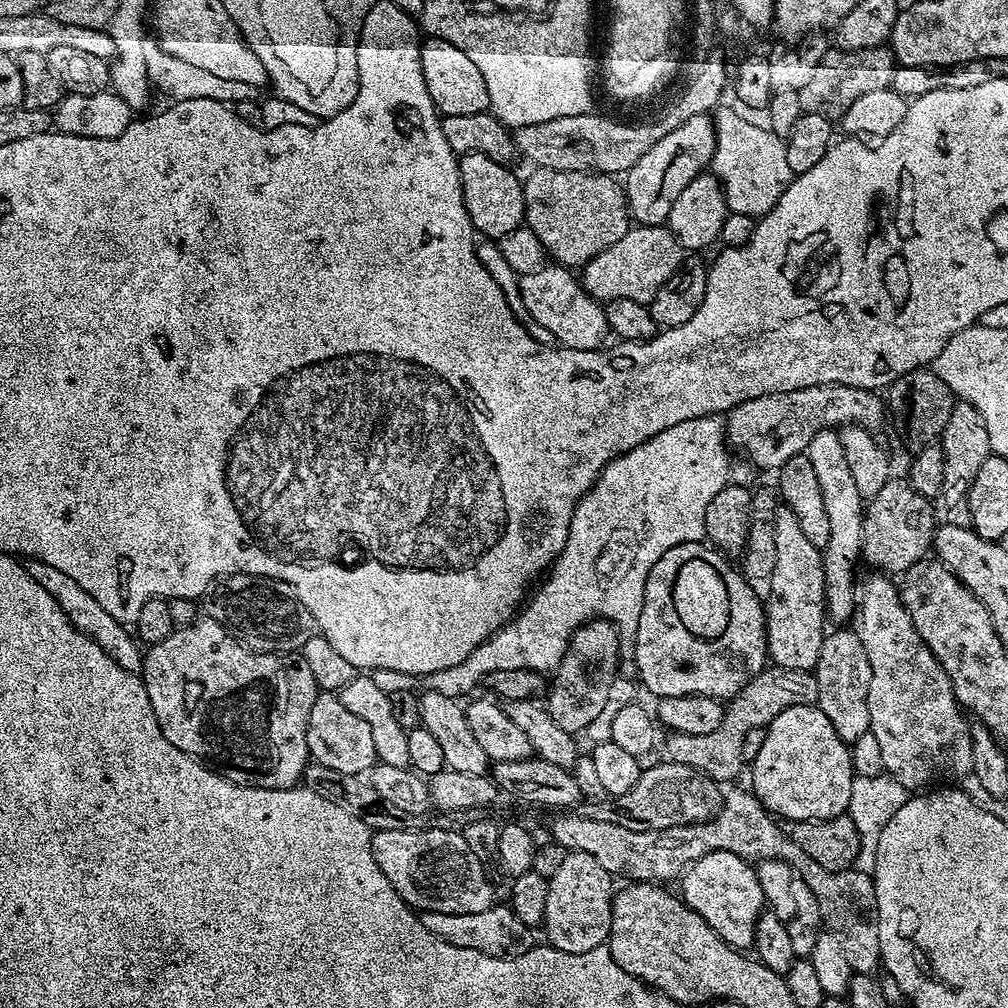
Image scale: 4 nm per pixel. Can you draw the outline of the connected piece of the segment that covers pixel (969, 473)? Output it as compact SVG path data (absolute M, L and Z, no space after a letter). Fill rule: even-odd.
M958 402L954 410L950 410L950 422L946 422L946 430L942 430L938 443L946 458L946 479L942 481L942 490L934 497L936 519L940 524L967 528L972 522L968 501L971 484L992 451L990 434L986 434L986 422L982 422L982 414L978 414L974 406Z

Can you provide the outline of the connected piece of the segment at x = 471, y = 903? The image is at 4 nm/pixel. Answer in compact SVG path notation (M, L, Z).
M384 828L372 833L372 853L378 870L386 874L390 886L403 898L409 908L420 912L437 912L438 914L478 914L494 903L493 881L484 873L482 862L459 831L447 832L444 828Z

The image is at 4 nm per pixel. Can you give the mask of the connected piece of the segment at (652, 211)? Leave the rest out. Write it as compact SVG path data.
M708 114L692 117L689 121L682 122L676 130L671 130L670 134L666 134L660 142L655 142L654 146L650 147L650 150L627 171L628 181L625 179L622 184L624 194L628 198L628 211L631 219L637 225L663 225L670 214L670 206L674 206L674 202L678 199L678 194L682 194L682 190L686 190L686 186L690 186L690 182L694 182L694 178L701 175L711 165L715 149L716 125L713 117Z

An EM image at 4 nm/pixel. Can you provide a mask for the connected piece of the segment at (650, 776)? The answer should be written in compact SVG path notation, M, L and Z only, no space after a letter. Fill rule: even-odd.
M662 760L660 764L645 767L634 788L617 797L615 801L610 798L604 802L592 803L582 800L576 805L574 814L582 818L592 818L594 821L616 823L621 823L625 818L627 828L634 830L670 829L672 826L700 824L716 816L721 808L724 792L720 788L717 781L694 770L692 766Z

